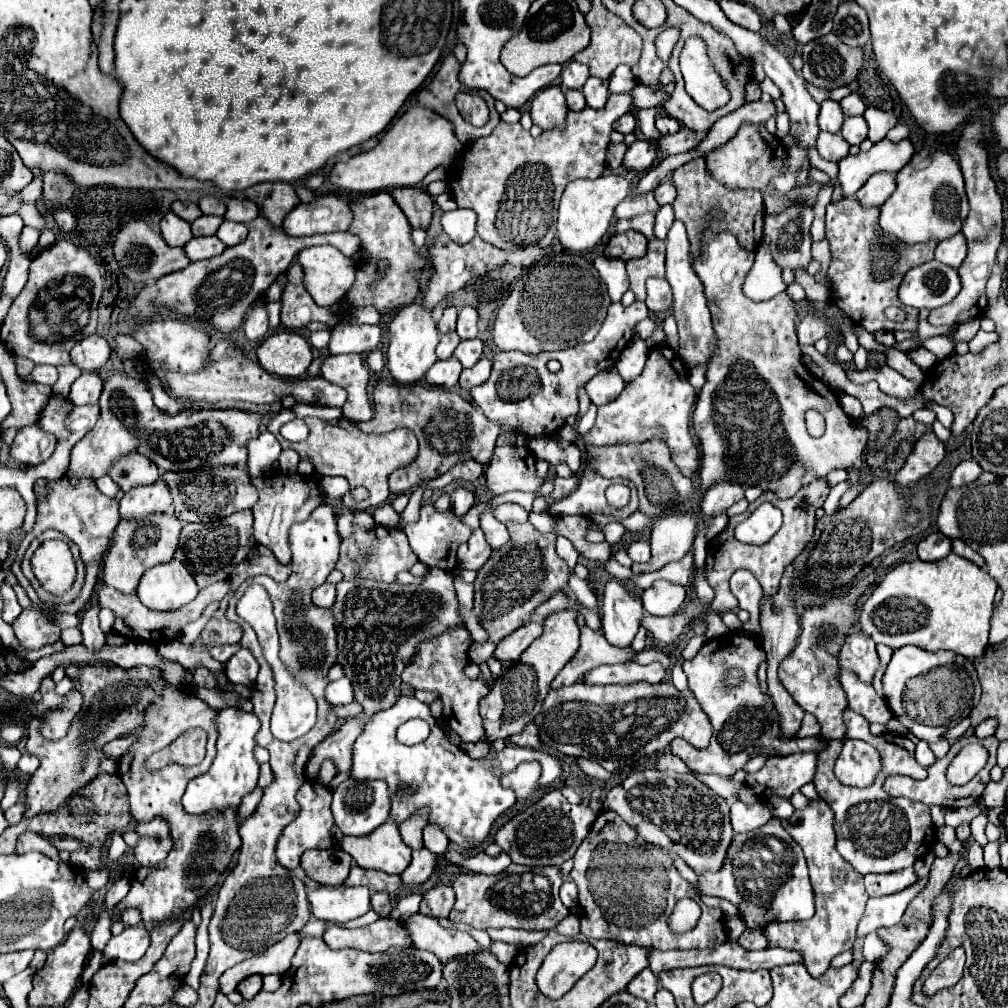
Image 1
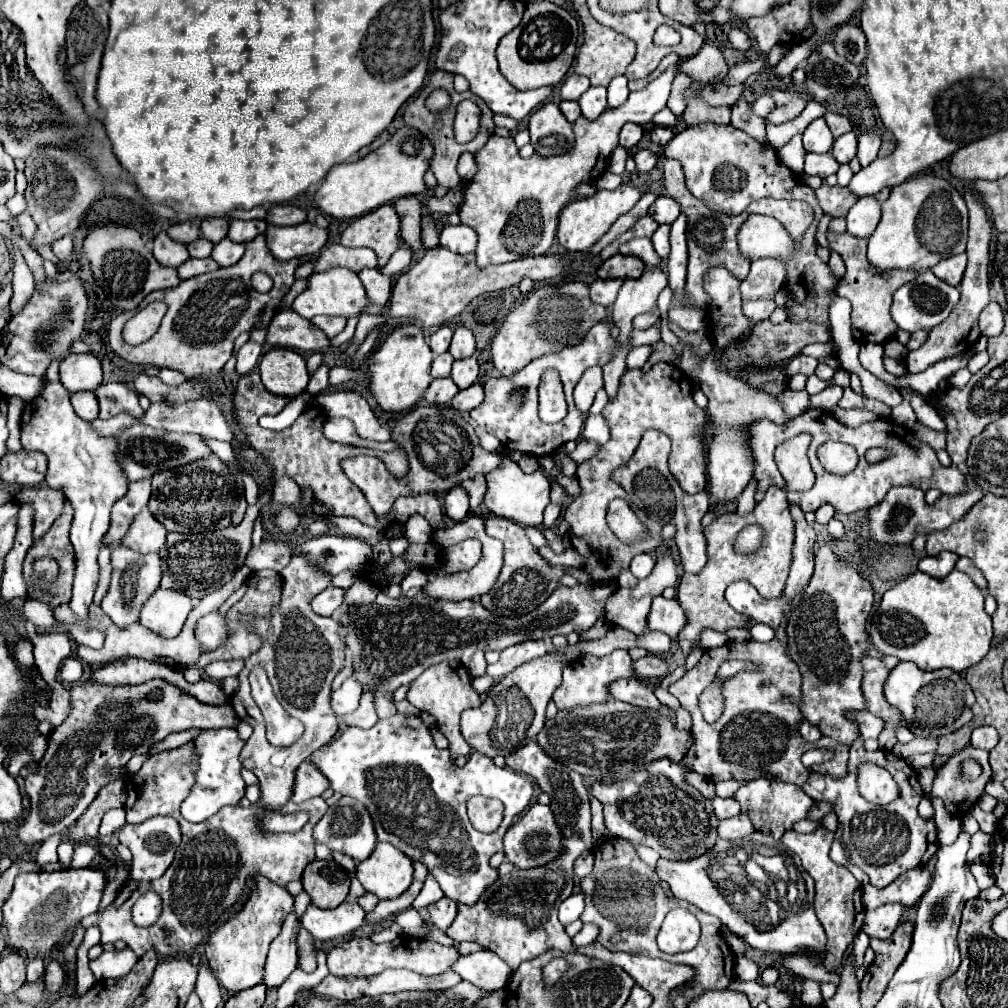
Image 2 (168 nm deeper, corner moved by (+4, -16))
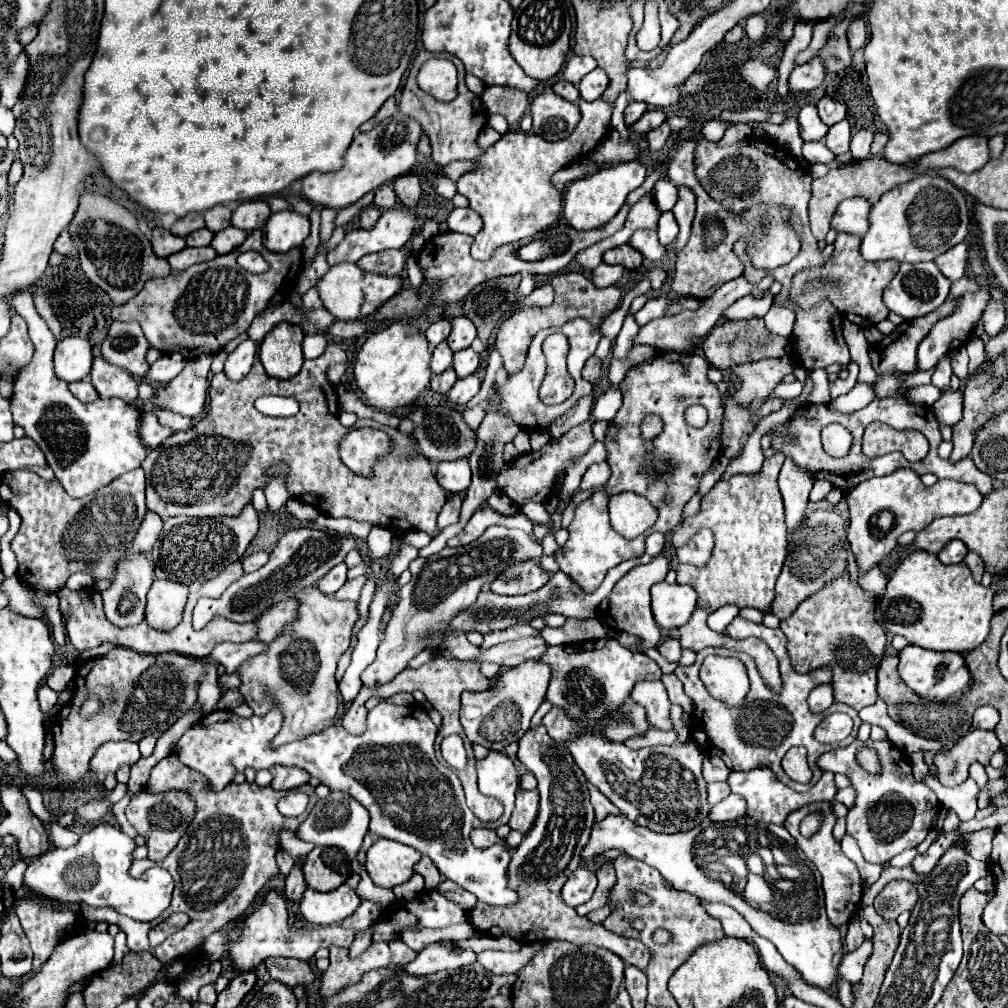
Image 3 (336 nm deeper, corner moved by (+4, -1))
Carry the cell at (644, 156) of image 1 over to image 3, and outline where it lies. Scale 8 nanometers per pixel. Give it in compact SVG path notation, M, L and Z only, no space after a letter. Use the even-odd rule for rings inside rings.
M664 123L664 127L660 125L658 129L652 129L648 135L646 135L646 141L648 141L648 149L652 149L652 151L658 151L658 149L662 149L662 145L666 143L666 139L670 137L670 127Z

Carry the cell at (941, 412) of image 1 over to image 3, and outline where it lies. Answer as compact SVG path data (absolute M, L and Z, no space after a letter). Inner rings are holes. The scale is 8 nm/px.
M948 299L940 309L936 309L936 313L928 313L928 317L916 319L916 321L904 321L902 325L898 325L890 335L886 335L880 343L870 347L870 359L872 359L872 367L876 373L912 373L918 369L916 363L916 347L918 343L924 339L924 335L930 331L930 327L942 319L948 317L956 307L956 299Z

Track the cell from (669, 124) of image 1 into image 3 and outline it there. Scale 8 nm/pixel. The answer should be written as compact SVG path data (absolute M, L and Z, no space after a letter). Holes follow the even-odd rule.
M652 109L652 111L646 111L640 117L640 121L636 121L636 125L630 125L628 129L638 133L638 135L642 135L642 133L648 133L648 131L660 127L664 121L666 121L666 113L660 111L660 109Z

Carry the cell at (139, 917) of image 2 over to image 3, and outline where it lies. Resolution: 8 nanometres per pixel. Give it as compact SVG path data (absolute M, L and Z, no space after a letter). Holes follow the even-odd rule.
M100 823L86 831L78 845L68 849L50 849L40 857L32 857L30 867L24 873L24 889L30 897L46 897L62 905L110 905L118 913L136 921L154 921L170 905L174 881L162 867L154 867L154 871L146 871L142 877L132 879L128 869L134 847L134 839L124 831L110 823Z

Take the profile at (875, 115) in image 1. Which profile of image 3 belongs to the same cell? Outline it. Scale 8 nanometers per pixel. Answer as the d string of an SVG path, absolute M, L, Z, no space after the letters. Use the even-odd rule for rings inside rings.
M860 129L850 143L850 153L854 155L854 159L868 159L870 157L870 143L872 143L874 133L868 129Z

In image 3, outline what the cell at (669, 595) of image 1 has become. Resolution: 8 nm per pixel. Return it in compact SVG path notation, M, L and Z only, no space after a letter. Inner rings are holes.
M666 581L652 585L652 613L660 627L672 629L682 627L694 607L696 607L696 591L690 585L668 585Z

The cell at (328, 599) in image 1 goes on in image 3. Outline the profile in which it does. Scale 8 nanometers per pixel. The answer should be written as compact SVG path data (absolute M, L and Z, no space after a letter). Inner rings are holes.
M340 563L336 567L332 567L320 581L318 581L318 589L324 593L324 595L334 595L344 583L346 583L346 565Z

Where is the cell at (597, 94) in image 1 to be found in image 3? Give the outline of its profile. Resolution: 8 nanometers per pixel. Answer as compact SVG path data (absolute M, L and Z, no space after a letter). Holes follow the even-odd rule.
M600 67L584 75L584 79L578 83L578 91L584 101L596 101L606 91L606 87L608 87L608 75Z

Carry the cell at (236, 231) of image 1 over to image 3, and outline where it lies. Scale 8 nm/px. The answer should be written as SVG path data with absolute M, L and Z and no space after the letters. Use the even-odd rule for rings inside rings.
M228 227L224 231L218 231L212 239L212 247L216 249L218 255L226 255L228 251L234 251L238 249L238 245L242 245L246 239L246 233L242 229L236 229L236 227Z

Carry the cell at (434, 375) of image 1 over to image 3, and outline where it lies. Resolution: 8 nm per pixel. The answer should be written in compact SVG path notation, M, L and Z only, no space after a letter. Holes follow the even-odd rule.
M450 367L438 375L432 375L432 381L430 381L430 389L436 391L436 393L448 393L452 389L452 385L456 383L456 371Z

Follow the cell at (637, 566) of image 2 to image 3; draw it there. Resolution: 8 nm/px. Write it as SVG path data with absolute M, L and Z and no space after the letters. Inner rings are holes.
M650 533L646 537L646 551L644 553L650 557L656 557L662 551L662 547L664 547L664 535L662 533Z

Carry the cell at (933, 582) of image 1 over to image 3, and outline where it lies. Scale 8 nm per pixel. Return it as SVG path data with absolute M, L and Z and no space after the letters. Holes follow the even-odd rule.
M914 551L900 561L884 597L878 599L876 619L892 635L902 635L908 643L930 651L972 651L984 643L990 633L992 587L982 587L972 579L966 563L944 565L936 555Z

